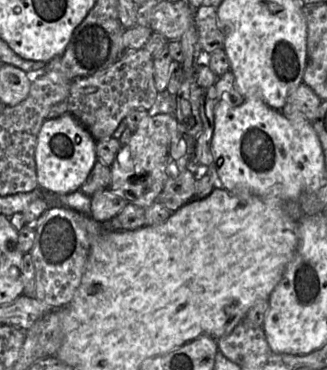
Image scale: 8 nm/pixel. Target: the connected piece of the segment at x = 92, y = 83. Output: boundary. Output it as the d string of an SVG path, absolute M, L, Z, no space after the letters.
M145 48L123 55L113 65L94 75L72 82L67 98L69 113L96 140L111 138L119 123L133 109L149 110L157 99L153 59Z

